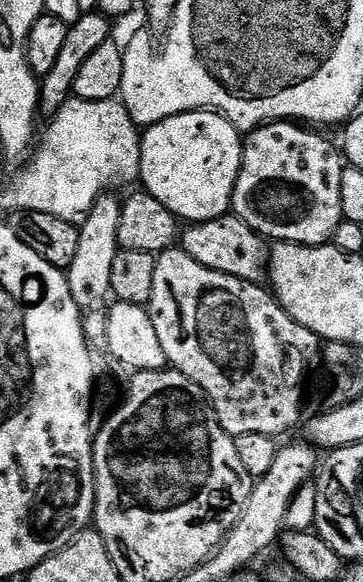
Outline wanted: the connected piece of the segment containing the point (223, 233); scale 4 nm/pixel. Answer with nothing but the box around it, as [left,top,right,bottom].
[179,216,269,284]

